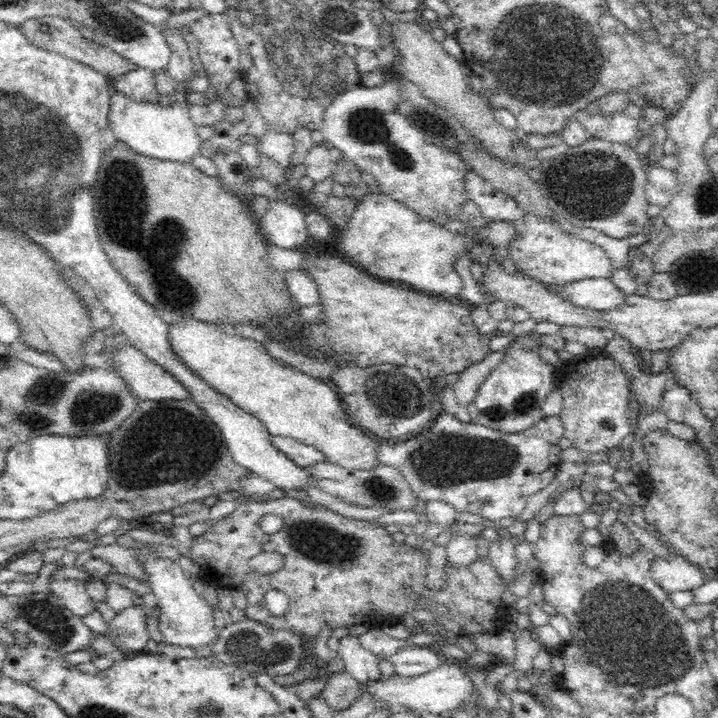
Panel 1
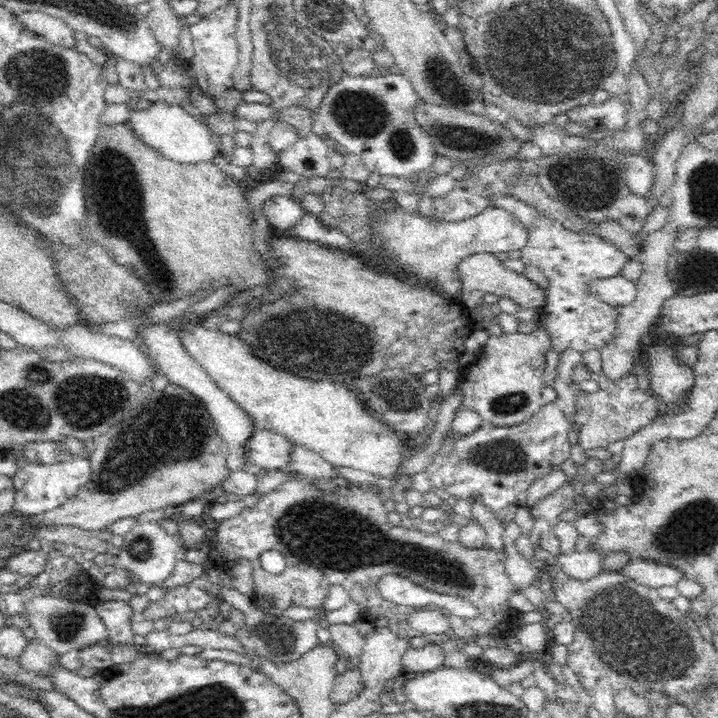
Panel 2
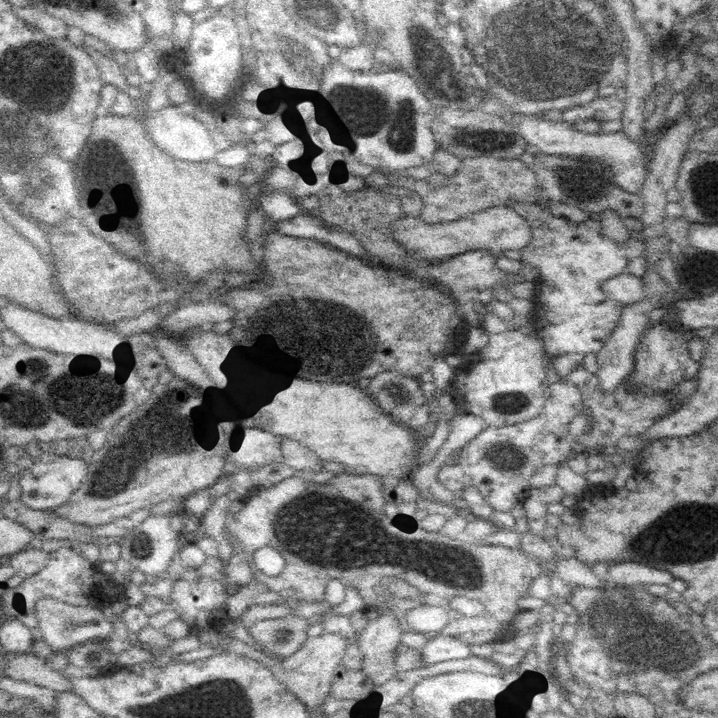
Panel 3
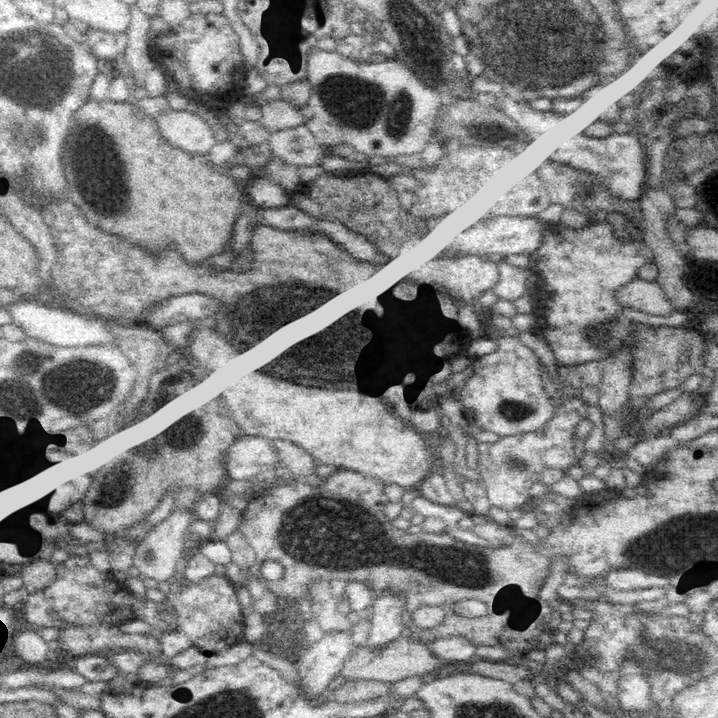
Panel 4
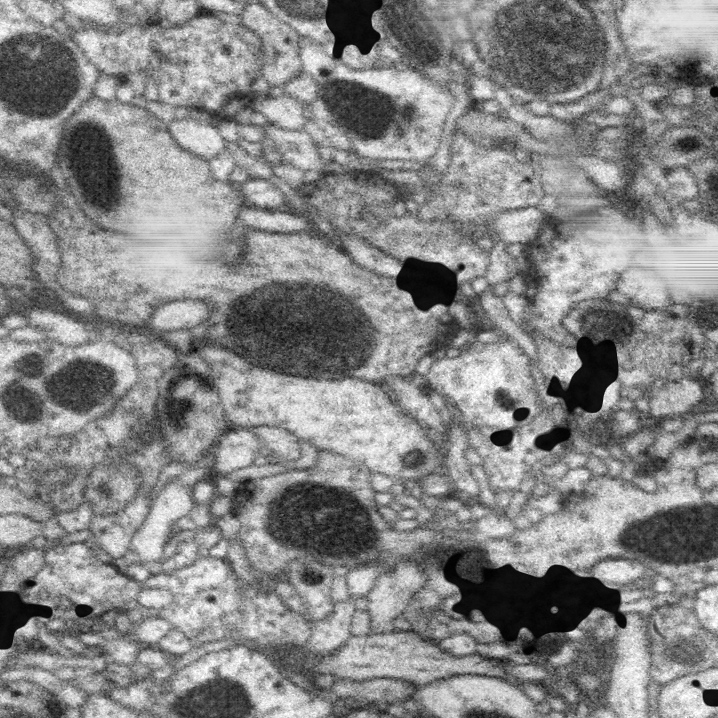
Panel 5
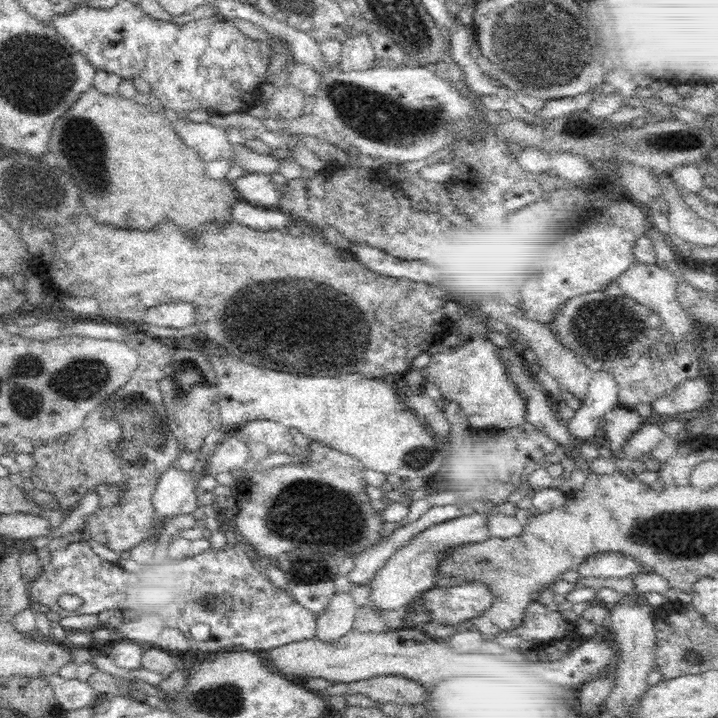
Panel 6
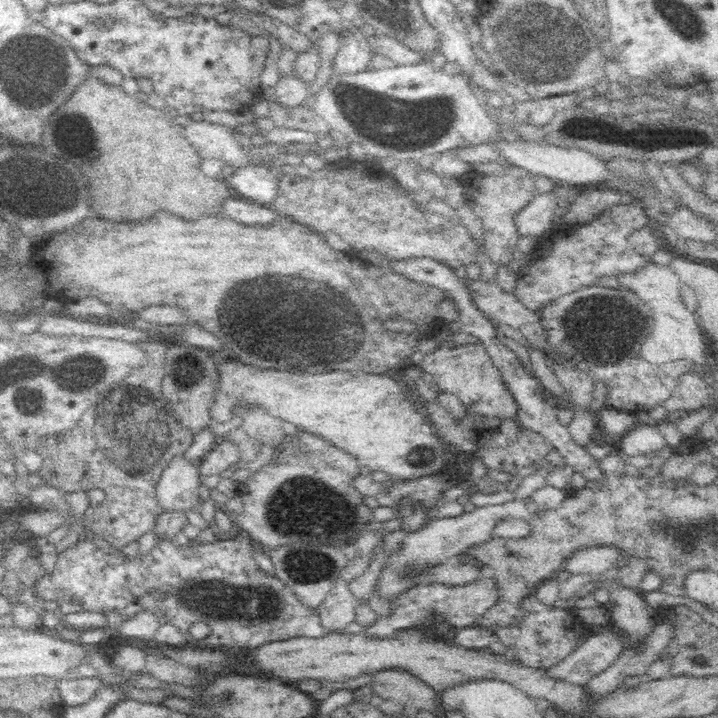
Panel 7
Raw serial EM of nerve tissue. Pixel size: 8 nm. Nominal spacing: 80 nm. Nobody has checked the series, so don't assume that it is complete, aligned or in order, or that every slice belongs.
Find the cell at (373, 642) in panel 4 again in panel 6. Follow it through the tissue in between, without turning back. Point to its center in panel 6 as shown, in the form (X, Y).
(412, 570)

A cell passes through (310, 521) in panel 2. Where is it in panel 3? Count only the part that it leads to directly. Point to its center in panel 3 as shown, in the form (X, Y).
(337, 530)

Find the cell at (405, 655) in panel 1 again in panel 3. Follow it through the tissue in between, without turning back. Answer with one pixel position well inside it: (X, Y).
(439, 648)

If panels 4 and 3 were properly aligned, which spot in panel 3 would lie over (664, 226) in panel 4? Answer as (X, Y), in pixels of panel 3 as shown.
(658, 218)

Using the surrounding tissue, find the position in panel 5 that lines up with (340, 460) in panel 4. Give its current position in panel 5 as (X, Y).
(334, 452)

